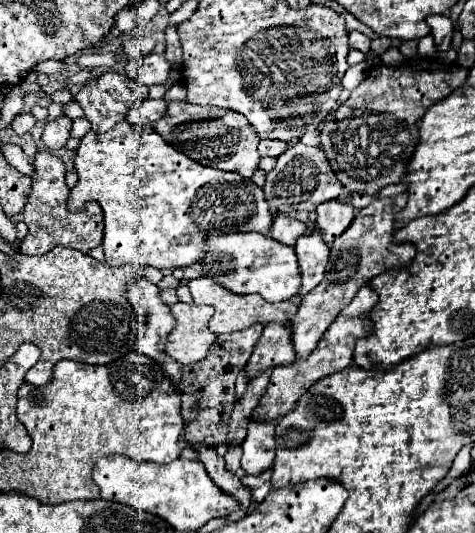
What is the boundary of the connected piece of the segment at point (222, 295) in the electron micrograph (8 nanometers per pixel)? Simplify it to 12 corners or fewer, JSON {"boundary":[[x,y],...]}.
{"boundary":[[206,277],[188,281],[196,305],[216,309],[214,335],[288,323],[294,301],[234,295]]}

